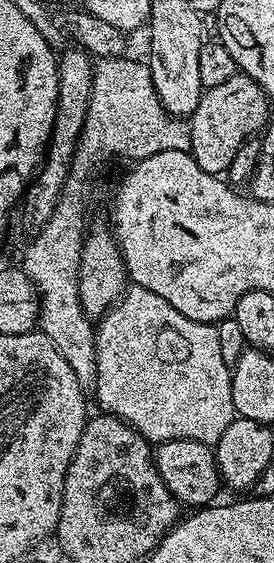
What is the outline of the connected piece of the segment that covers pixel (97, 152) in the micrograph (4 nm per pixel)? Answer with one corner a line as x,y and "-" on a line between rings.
116,56
97,60
93,65
91,82
91,102
87,106
87,118
77,149
73,151
73,161
63,190
47,226
43,226
36,236
28,241
23,271
25,277
37,288
37,298
41,302
39,331
54,344
67,358
67,366
75,370
79,386
86,390
97,387
97,363
95,362
94,323
89,319
79,302
79,258
87,235
85,228
85,199
89,196
89,183
93,171
108,156
121,152
125,144
141,136
141,156
159,154
163,150
183,150
189,152
191,138
189,126
184,119
170,116
155,94
151,82
148,63

